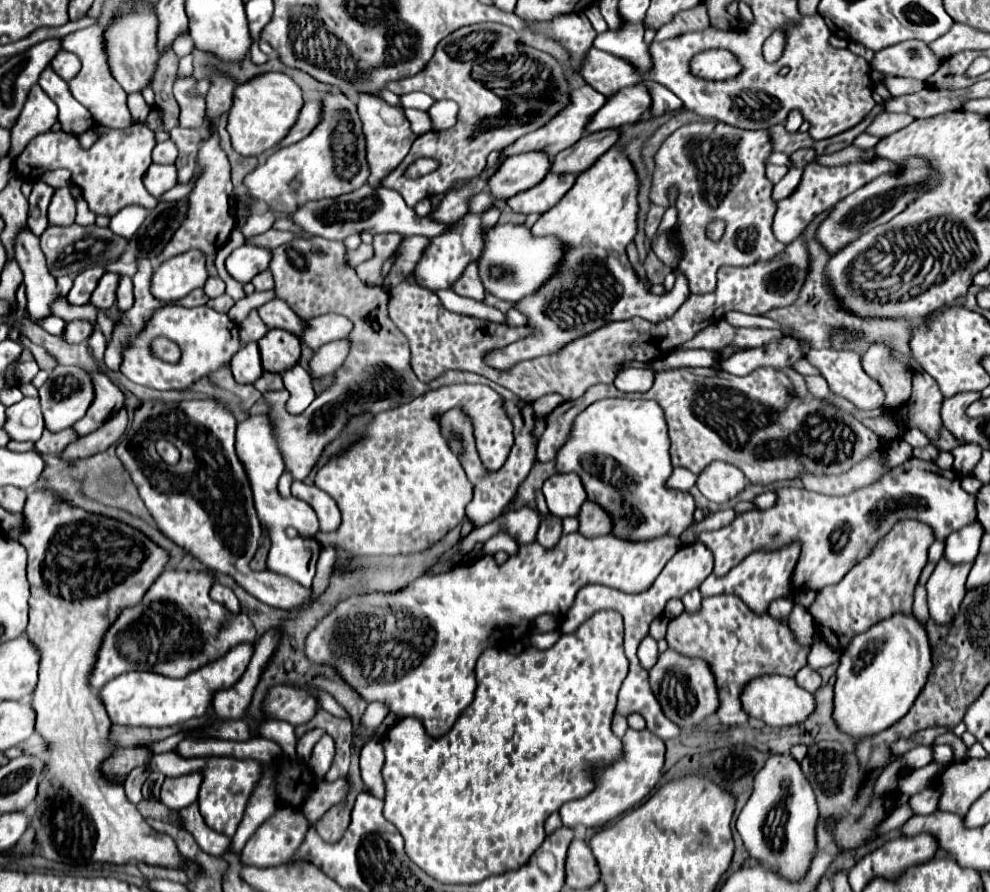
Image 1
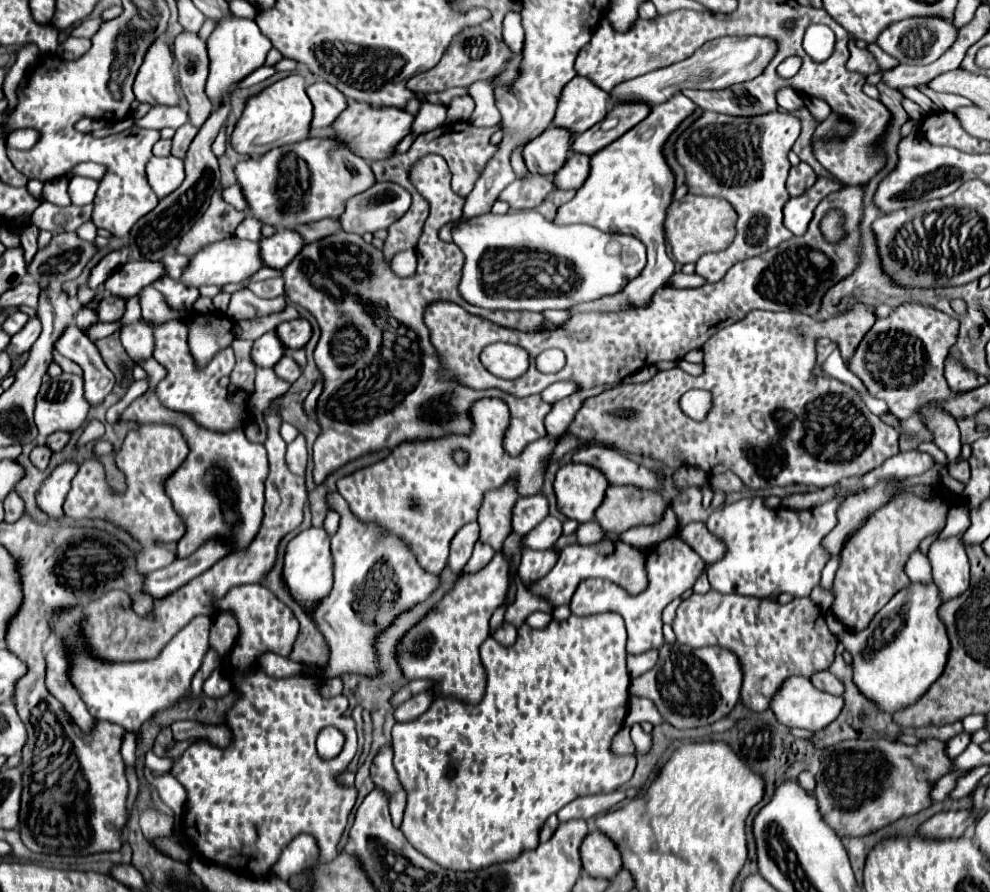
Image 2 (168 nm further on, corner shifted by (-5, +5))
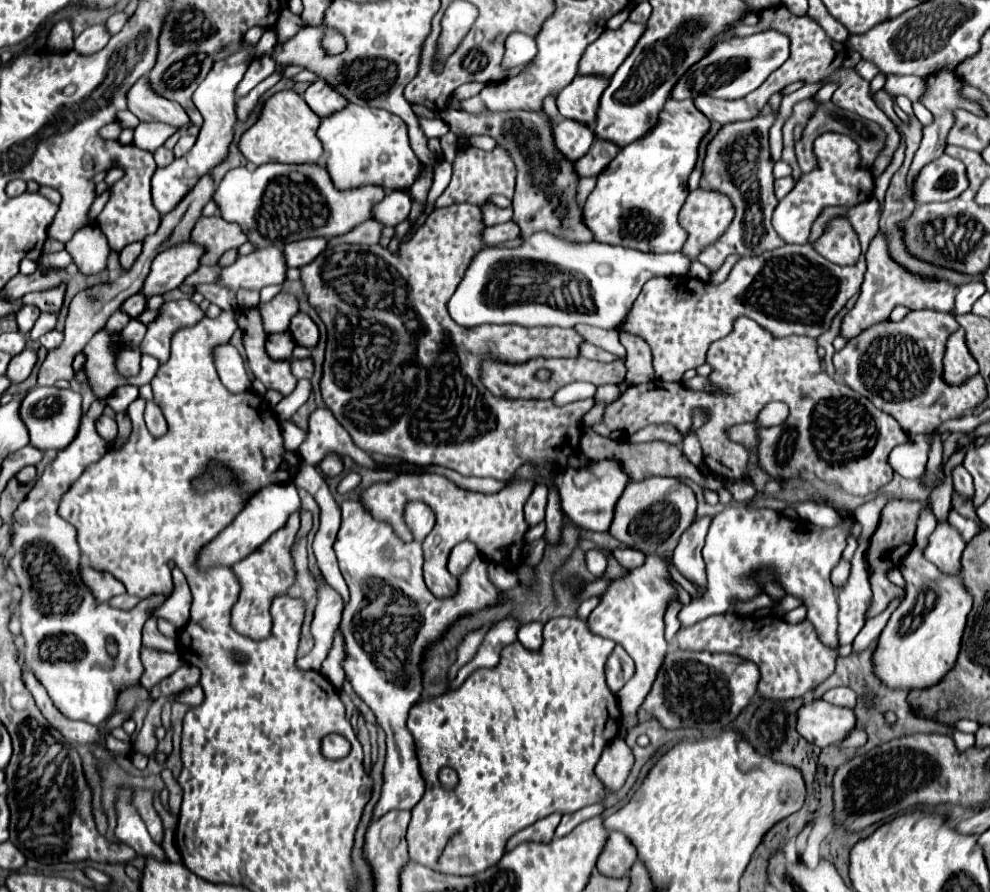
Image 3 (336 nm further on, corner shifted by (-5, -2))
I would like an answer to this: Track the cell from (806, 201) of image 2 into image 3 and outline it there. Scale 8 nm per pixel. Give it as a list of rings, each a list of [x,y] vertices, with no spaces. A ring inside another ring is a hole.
[[[836,133],[820,135],[813,142],[813,151],[816,155],[816,167],[796,181],[794,189],[778,203],[772,217],[774,229],[786,243],[808,241],[812,223],[826,207],[850,209],[874,195],[874,175],[868,167],[860,165],[860,149],[854,141],[850,141],[850,137]]]

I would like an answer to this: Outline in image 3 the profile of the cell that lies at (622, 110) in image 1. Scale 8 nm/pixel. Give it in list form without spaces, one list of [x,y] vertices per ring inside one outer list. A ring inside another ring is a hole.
[[[774,29],[760,31],[748,37],[724,39],[716,45],[716,49],[712,49],[712,53],[708,53],[708,57],[704,57],[704,61],[698,61],[692,69],[688,69],[688,73],[678,81],[676,89],[672,89],[672,99],[696,99],[698,95],[710,95],[718,99],[740,99],[750,91],[754,91],[756,87],[760,87],[762,81],[788,59],[788,55],[790,55],[790,39]]]

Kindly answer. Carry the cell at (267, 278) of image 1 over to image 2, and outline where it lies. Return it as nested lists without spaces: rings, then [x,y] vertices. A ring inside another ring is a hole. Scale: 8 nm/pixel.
[[[278,276],[278,278],[270,278],[262,282],[250,282],[248,288],[262,298],[274,298],[274,296],[284,294],[284,280]]]

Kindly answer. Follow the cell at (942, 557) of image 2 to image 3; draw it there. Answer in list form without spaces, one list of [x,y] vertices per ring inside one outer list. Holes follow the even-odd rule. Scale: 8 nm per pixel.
[[[938,521],[934,533],[928,537],[928,545],[924,549],[924,555],[940,571],[958,573],[962,567],[960,557],[962,557],[964,547],[966,547],[966,543],[954,527],[948,521]]]

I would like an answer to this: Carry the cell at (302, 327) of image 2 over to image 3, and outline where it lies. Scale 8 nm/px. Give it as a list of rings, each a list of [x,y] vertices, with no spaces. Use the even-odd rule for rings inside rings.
[[[302,311],[294,315],[294,319],[290,323],[290,331],[292,331],[294,341],[298,345],[308,347],[308,349],[314,349],[316,343],[318,343],[318,337],[320,337],[316,323],[306,313],[302,313]]]

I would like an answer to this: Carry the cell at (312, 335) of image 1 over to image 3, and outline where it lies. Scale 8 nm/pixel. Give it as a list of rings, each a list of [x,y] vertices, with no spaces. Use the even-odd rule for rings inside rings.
[[[278,293],[272,301],[258,305],[266,333],[280,333],[286,331],[290,319],[298,313],[298,299],[290,293]]]

